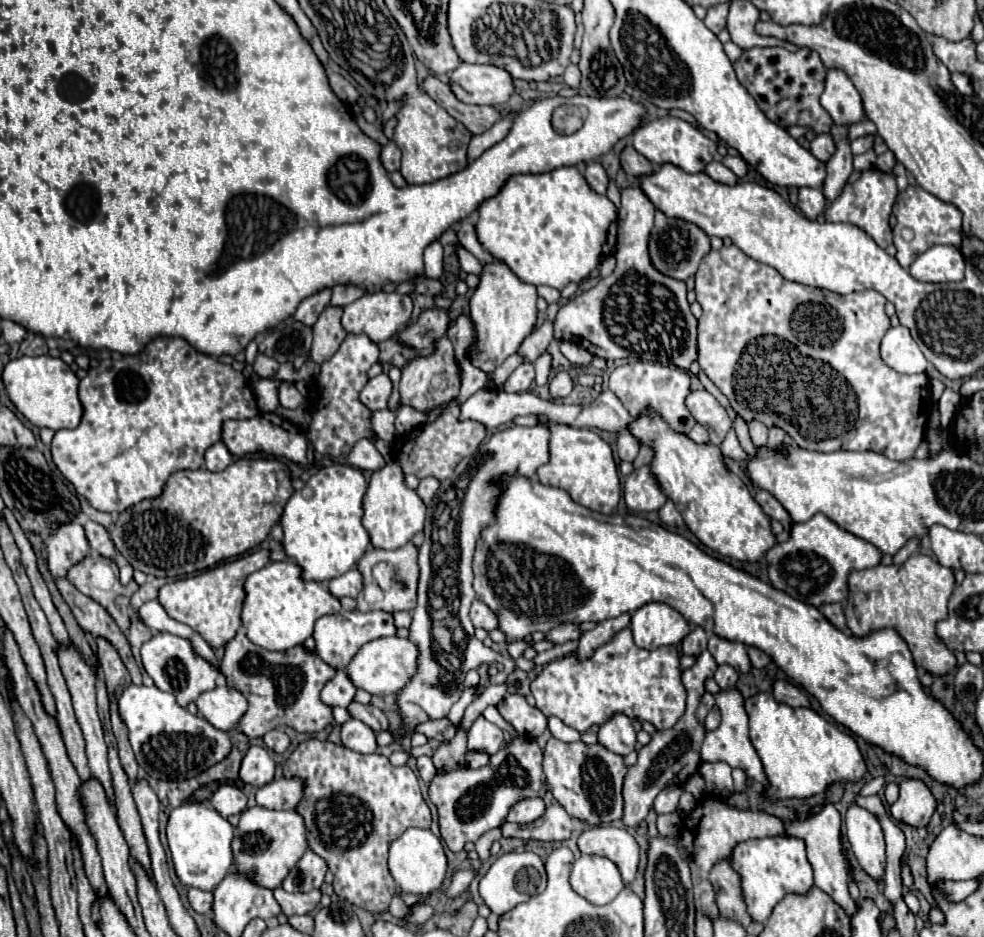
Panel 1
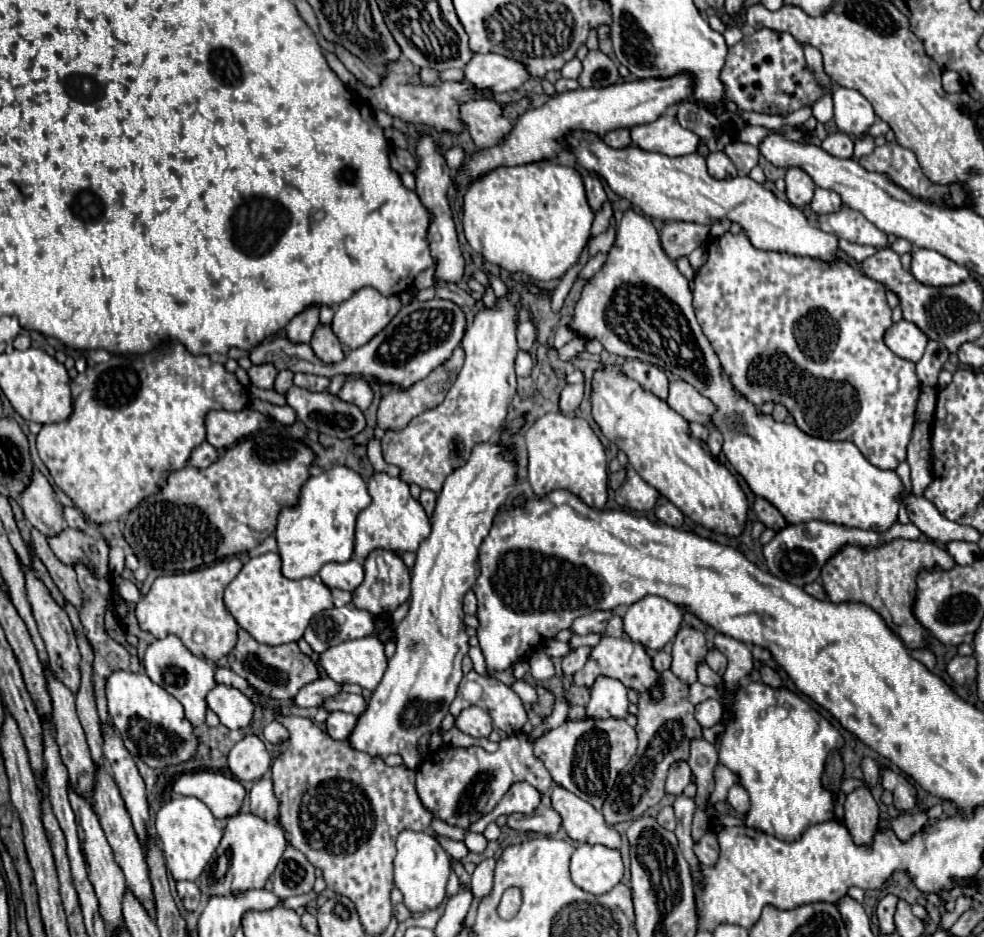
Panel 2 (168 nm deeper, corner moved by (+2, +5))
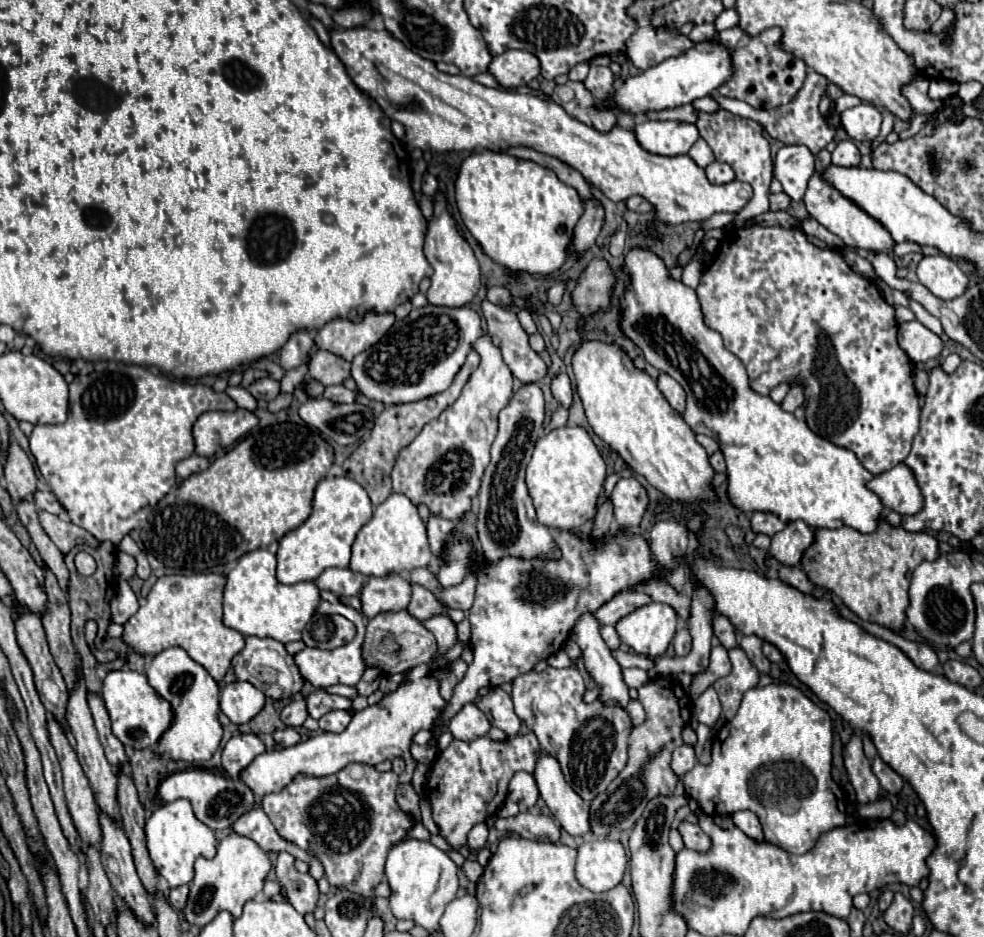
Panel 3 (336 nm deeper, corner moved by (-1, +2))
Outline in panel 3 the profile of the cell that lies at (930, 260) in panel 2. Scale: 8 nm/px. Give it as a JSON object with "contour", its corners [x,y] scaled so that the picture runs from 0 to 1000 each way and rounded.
{"contour":[[[940,273],[932,284],[932,295],[956,320],[971,320],[983,307],[981,290],[962,273]]]}

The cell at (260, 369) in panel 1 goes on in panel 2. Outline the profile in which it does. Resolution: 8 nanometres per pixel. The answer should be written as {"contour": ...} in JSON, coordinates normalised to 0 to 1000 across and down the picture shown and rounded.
{"contour":[[[256,390],[252,394],[254,407],[264,415],[276,415],[280,400],[283,400],[283,396],[278,390]]]}

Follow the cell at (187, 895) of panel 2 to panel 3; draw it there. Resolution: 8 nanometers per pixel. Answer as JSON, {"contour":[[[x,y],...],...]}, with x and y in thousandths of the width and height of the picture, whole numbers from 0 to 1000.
{"contour":[[[182,946],[182,948],[176,948],[174,954],[172,954],[172,965],[178,969],[178,971],[184,971],[190,963],[190,952],[192,952],[192,946]]]}

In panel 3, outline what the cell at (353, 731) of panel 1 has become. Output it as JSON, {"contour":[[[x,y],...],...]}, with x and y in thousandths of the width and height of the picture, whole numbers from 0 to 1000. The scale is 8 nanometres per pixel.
{"contour":[[[336,758],[324,766],[324,777],[328,781],[349,781],[357,771],[357,762],[353,758]]]}

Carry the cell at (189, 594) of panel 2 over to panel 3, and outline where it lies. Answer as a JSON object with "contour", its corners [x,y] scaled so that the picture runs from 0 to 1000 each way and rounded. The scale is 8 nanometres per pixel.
{"contour":[[[225,613],[164,615],[153,628],[147,647],[141,647],[125,666],[123,683],[145,700],[158,700],[174,689],[184,689],[216,721],[216,726],[225,728],[235,711],[235,702],[249,689],[247,677],[227,666],[227,628],[229,615]]]}

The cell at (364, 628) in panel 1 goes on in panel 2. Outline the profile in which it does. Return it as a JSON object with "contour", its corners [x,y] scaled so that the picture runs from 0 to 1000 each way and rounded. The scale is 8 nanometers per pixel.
{"contour":[[[352,646],[352,648],[337,648],[331,652],[325,652],[319,663],[313,667],[309,682],[313,684],[313,688],[319,693],[319,697],[329,697],[331,693],[346,688],[354,682],[368,682],[372,678],[382,676],[382,661],[378,658],[378,654],[370,652],[370,650],[362,650],[360,646]]]}

